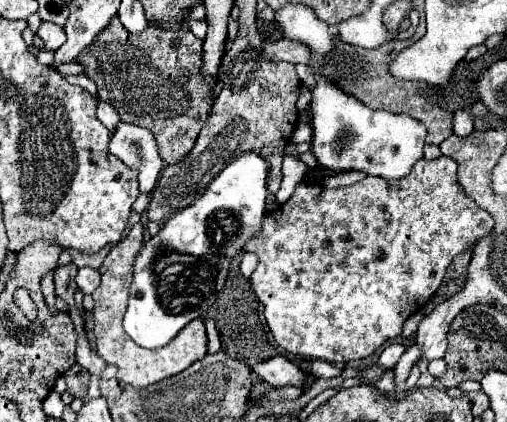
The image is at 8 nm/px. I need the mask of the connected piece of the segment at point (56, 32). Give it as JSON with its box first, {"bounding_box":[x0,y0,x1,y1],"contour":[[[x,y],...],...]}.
{"bounding_box":[37,22,65,50],"contour":[[[43,22],[37,30],[37,36],[43,40],[45,44],[45,50],[57,50],[61,48],[61,44],[65,42],[65,30],[57,24],[51,24],[51,22]]]}

